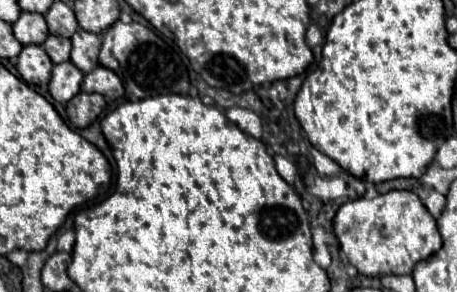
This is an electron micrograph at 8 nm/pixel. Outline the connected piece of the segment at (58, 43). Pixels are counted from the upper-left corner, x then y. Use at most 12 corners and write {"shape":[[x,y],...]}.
{"shape":[[49,35],[43,43],[53,63],[69,61],[71,39]]}

